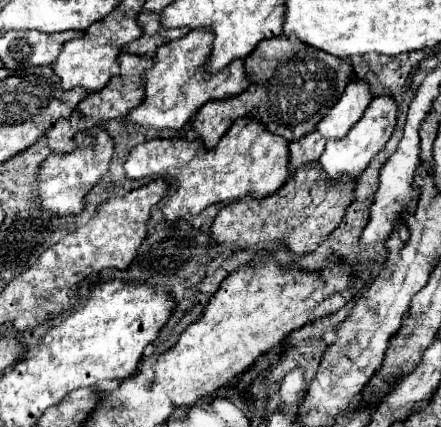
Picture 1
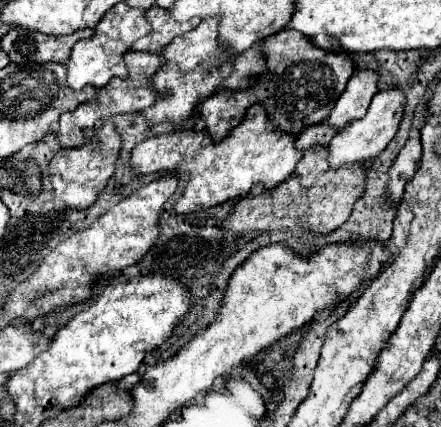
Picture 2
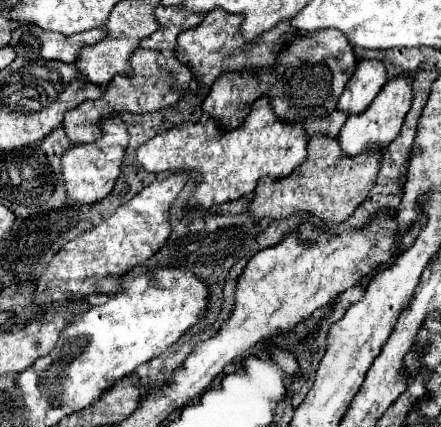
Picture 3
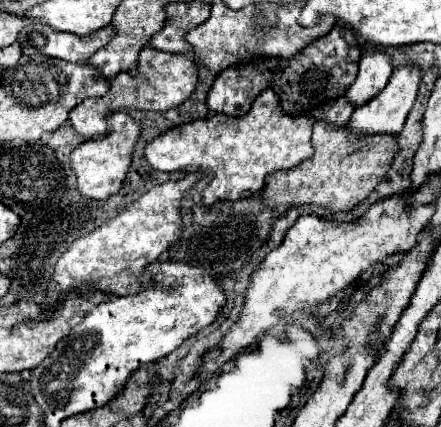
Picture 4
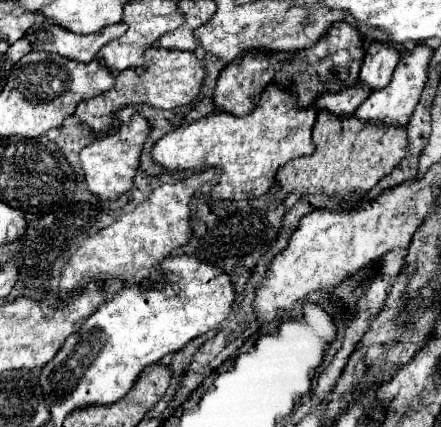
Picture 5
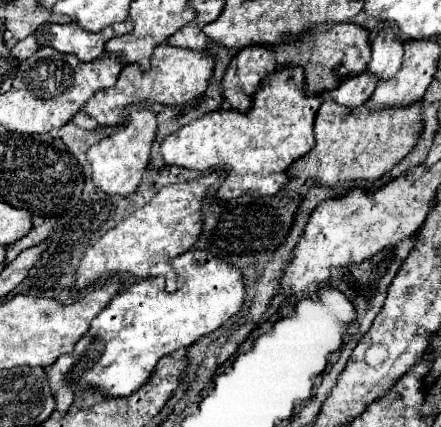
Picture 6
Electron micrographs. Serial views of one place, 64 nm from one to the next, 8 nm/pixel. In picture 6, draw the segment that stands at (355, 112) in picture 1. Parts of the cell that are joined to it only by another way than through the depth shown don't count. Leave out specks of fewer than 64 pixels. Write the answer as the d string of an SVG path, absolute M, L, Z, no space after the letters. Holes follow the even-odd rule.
M382 32L372 40L372 58L366 66L370 76L378 80L390 80L402 64L402 42L394 32Z

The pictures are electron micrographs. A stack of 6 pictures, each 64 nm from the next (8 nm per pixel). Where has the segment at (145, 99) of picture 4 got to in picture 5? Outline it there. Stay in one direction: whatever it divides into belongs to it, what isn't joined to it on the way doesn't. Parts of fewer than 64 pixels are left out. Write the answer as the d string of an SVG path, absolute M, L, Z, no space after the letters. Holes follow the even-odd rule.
M148 48L144 52L146 66L138 74L134 68L124 70L116 76L116 84L112 90L100 94L98 98L88 98L76 106L74 116L80 118L80 124L94 130L94 132L106 132L112 128L114 114L124 106L136 106L146 104L154 108L176 108L182 104L192 102L202 86L204 78L204 66L202 60L194 56L194 52L182 52L182 50L164 50L164 48Z

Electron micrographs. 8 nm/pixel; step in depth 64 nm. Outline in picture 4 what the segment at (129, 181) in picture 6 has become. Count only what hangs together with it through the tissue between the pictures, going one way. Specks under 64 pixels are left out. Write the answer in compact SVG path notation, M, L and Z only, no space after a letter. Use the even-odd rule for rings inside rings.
M116 112L110 116L110 132L100 140L88 140L80 144L70 154L70 168L76 176L76 188L82 198L86 200L106 200L108 196L116 194L124 182L124 176L128 172L134 142L140 134L140 124L132 120L126 112Z

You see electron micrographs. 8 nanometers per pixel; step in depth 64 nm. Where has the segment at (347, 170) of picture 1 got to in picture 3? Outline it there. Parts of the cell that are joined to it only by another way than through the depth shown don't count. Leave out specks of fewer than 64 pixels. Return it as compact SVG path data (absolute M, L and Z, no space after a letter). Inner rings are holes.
M398 76L396 80L386 82L380 94L366 108L366 112L362 112L360 116L348 116L346 124L338 134L338 144L342 154L348 158L354 158L368 152L370 146L380 146L380 148L388 146L398 136L402 120L410 108L410 102L412 102L412 88L408 82L408 76Z

